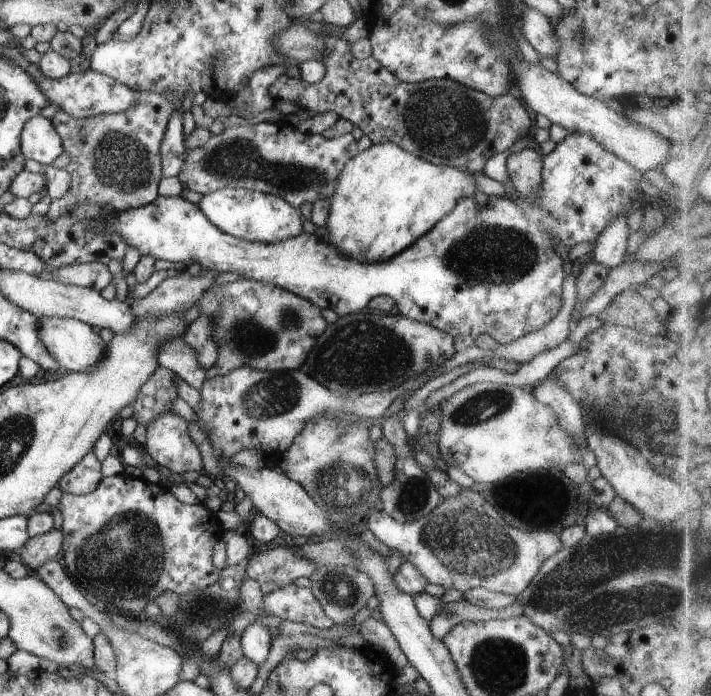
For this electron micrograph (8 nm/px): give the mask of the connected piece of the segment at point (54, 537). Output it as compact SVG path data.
M52 529L44 536L30 538L17 553L21 556L21 561L28 566L30 572L35 573L37 568L46 564L48 560L54 560L54 557L62 548L64 534L62 531Z

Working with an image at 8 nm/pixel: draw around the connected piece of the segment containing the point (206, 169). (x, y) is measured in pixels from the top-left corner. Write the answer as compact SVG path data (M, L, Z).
M262 121L248 126L232 126L221 134L212 135L204 146L188 150L185 165L177 176L186 189L204 196L226 187L248 189L279 196L299 209L304 202L313 204L316 200L330 200L334 196L342 168L360 152L356 144L357 140L351 133L326 139L322 135L302 133L285 122Z

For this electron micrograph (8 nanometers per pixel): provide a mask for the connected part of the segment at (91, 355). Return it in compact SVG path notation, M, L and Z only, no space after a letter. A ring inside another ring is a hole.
M70 316L40 319L38 338L40 338L38 342L42 342L42 348L46 348L46 352L58 362L61 368L69 372L92 370L102 360L102 354L106 352L106 346L108 346L108 343L102 340L95 328L84 324L81 320L70 318Z

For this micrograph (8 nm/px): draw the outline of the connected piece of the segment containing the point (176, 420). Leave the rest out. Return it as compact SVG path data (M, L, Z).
M174 412L160 414L146 426L146 440L140 447L173 473L203 473L200 451L189 435L186 420Z

